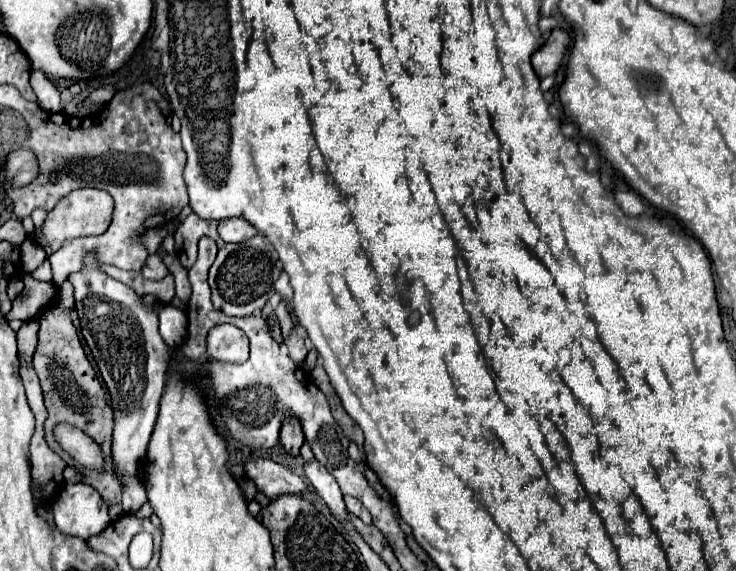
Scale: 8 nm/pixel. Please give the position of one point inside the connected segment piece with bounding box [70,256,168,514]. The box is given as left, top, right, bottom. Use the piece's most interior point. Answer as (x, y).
(122, 334)

